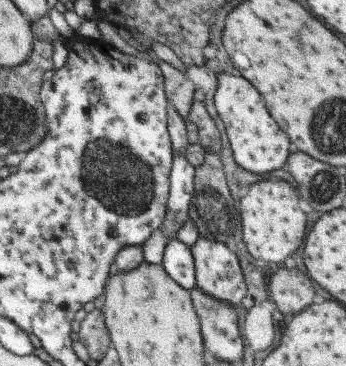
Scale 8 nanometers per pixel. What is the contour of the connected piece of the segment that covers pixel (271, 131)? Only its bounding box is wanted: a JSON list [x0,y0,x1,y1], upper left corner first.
[213,74,289,174]

